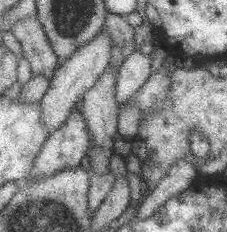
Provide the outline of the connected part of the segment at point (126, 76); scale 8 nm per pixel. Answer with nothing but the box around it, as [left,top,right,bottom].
[114,51,151,103]

